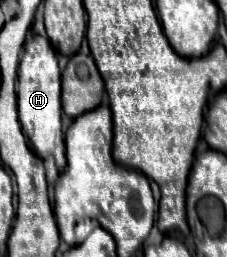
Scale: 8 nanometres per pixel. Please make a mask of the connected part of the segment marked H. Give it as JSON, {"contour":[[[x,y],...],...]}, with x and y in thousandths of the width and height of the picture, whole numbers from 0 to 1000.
{"contour":[[[141,140],[106,179],[106,218],[79,257],[79,327],[70,327],[70,374],[79,374],[79,467],[97,482],[97,514],[123,537],[141,584],[203,623],[211,607],[238,607],[256,669],[291,654],[282,623],[282,521],[273,506],[273,412],[264,412],[264,265],[256,265],[256,218],[211,171],[211,148],[194,140]]]}

